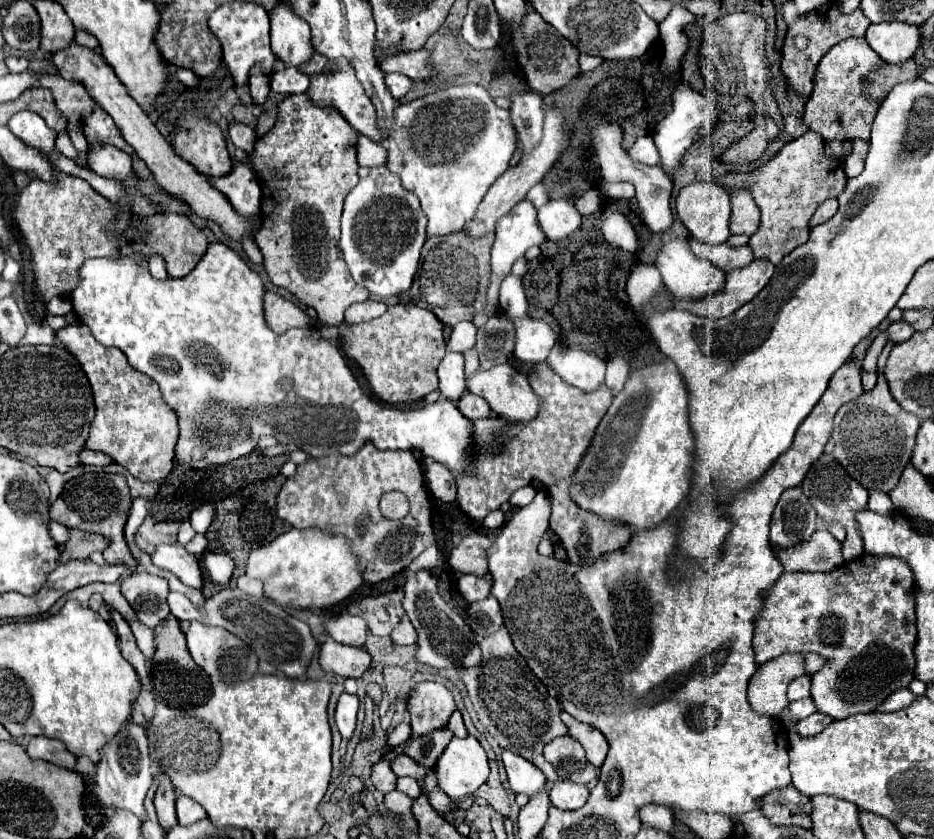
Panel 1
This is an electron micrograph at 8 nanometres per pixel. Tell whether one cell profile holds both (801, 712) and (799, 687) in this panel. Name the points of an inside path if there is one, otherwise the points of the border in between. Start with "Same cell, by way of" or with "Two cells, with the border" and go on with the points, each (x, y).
Two cells, with the border (788, 702), (801, 700), (810, 696)

